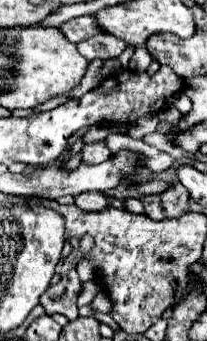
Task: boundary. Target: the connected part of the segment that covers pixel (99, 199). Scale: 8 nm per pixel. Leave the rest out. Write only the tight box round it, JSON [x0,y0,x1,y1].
[74,192,106,210]

